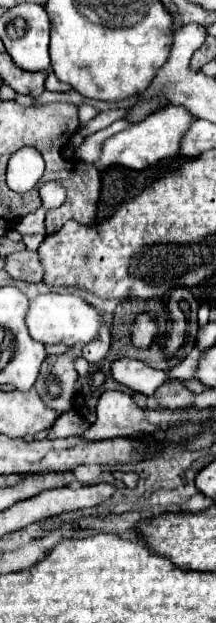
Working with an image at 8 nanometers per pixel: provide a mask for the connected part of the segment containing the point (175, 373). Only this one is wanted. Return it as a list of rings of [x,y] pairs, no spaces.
[[[194,349],[194,353],[190,353],[180,365],[176,365],[174,369],[170,369],[170,379],[180,379],[180,381],[186,381],[186,379],[192,379],[198,371],[198,355],[200,351]]]

